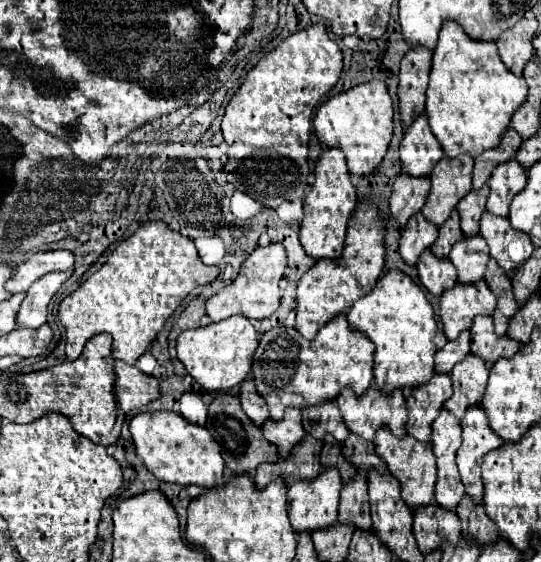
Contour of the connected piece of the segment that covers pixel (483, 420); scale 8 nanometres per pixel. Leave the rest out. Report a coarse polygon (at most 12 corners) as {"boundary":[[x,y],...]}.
{"boundary":[[480,406],[462,420],[456,462],[466,494],[480,504],[482,458],[502,444]]}

